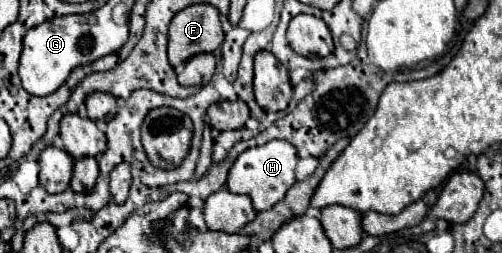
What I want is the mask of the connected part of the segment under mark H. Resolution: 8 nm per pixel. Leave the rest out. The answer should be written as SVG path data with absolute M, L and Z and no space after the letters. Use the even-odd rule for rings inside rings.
M271 140L263 146L245 150L233 164L229 178L227 178L227 190L235 194L249 194L253 200L253 208L257 212L273 208L285 192L295 184L295 168L297 168L297 148L285 140Z

